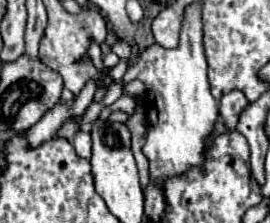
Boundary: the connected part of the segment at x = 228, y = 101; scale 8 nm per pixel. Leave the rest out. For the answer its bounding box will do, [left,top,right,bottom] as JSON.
[220,91,248,131]

